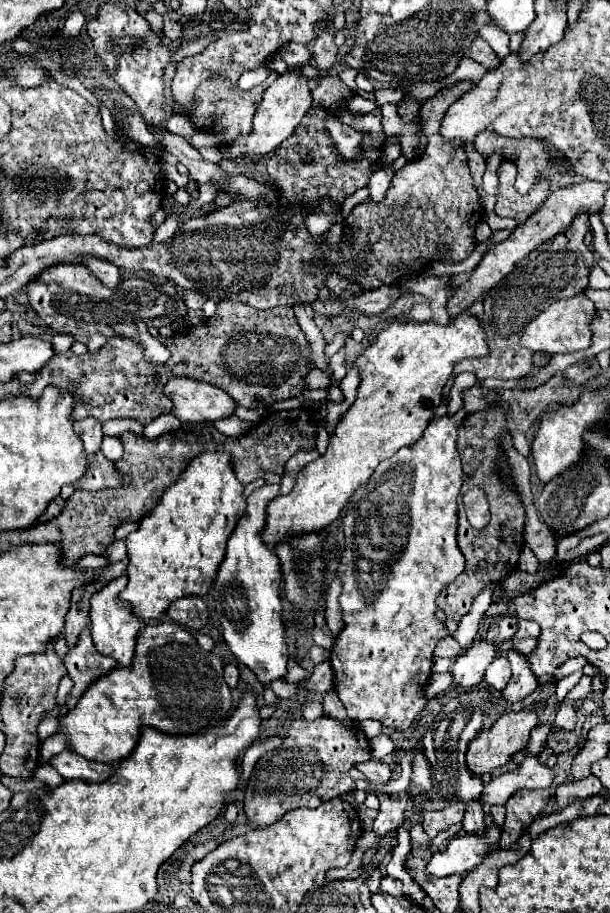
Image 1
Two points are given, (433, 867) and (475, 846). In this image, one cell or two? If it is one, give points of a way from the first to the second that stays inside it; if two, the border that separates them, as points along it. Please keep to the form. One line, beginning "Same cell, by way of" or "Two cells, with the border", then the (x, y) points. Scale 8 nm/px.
Same cell, by way of (454, 859)

